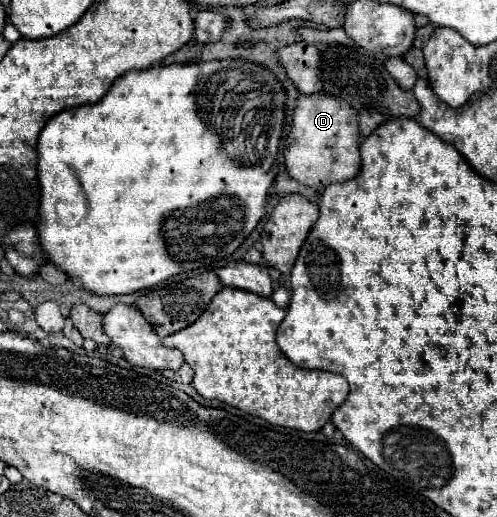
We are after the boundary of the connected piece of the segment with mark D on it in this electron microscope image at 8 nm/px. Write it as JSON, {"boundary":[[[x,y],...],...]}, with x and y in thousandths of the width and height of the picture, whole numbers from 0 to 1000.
{"boundary":[[[656,180],[608,184],[600,188],[588,222],[592,222],[588,250],[571,265],[575,273],[571,315],[588,346],[648,369],[656,358],[700,350],[720,335],[724,323],[720,222],[696,195]]]}

